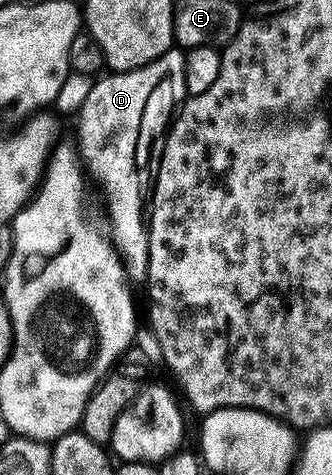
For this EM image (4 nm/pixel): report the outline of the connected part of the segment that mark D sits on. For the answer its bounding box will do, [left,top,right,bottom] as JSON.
[76,48,184,283]

